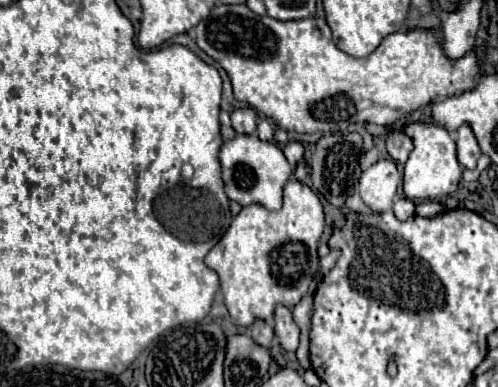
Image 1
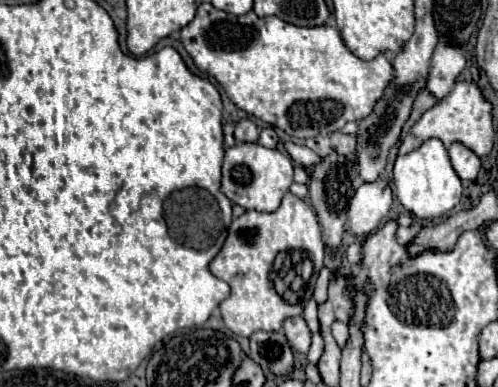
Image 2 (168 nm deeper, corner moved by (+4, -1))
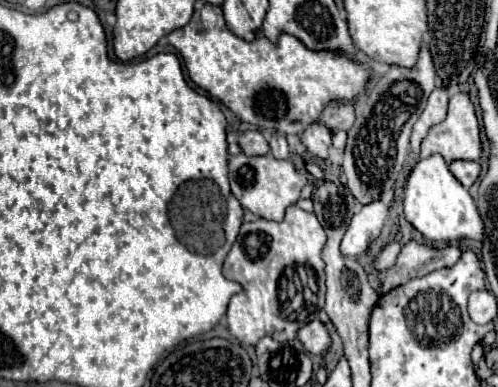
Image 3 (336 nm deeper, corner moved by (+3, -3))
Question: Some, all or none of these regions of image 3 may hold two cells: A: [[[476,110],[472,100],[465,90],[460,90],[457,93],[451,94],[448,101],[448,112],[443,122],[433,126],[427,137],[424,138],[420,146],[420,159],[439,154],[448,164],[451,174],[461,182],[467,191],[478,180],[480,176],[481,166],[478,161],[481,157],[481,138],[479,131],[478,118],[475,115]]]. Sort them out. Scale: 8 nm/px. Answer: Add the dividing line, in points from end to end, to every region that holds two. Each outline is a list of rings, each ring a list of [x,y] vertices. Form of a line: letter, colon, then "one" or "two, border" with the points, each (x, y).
A: two, border (477, 161), (456, 159), (448, 165)

